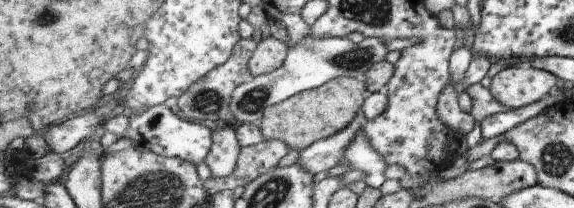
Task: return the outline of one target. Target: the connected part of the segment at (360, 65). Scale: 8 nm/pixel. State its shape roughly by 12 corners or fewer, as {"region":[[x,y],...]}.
{"region":[[308,36],[234,90],[235,124],[334,78],[364,81],[384,41]]}

